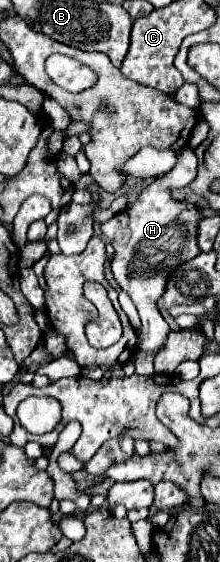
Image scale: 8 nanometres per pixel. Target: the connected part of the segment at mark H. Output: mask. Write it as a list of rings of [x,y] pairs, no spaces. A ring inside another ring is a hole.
[[[185,146],[177,152],[177,164],[171,172],[155,178],[133,202],[125,212],[119,212],[109,222],[101,224],[103,236],[111,240],[115,248],[115,260],[113,260],[113,276],[119,282],[119,286],[131,296],[135,302],[139,316],[141,316],[141,330],[137,332],[137,346],[139,350],[147,354],[157,354],[169,336],[169,324],[157,310],[157,300],[165,292],[167,276],[169,272],[193,256],[199,254],[197,248],[197,220],[201,220],[201,214],[193,204],[175,202],[171,198],[171,190],[183,188],[197,176],[197,158],[195,152]],[[151,260],[161,260],[159,264],[151,264]]]

